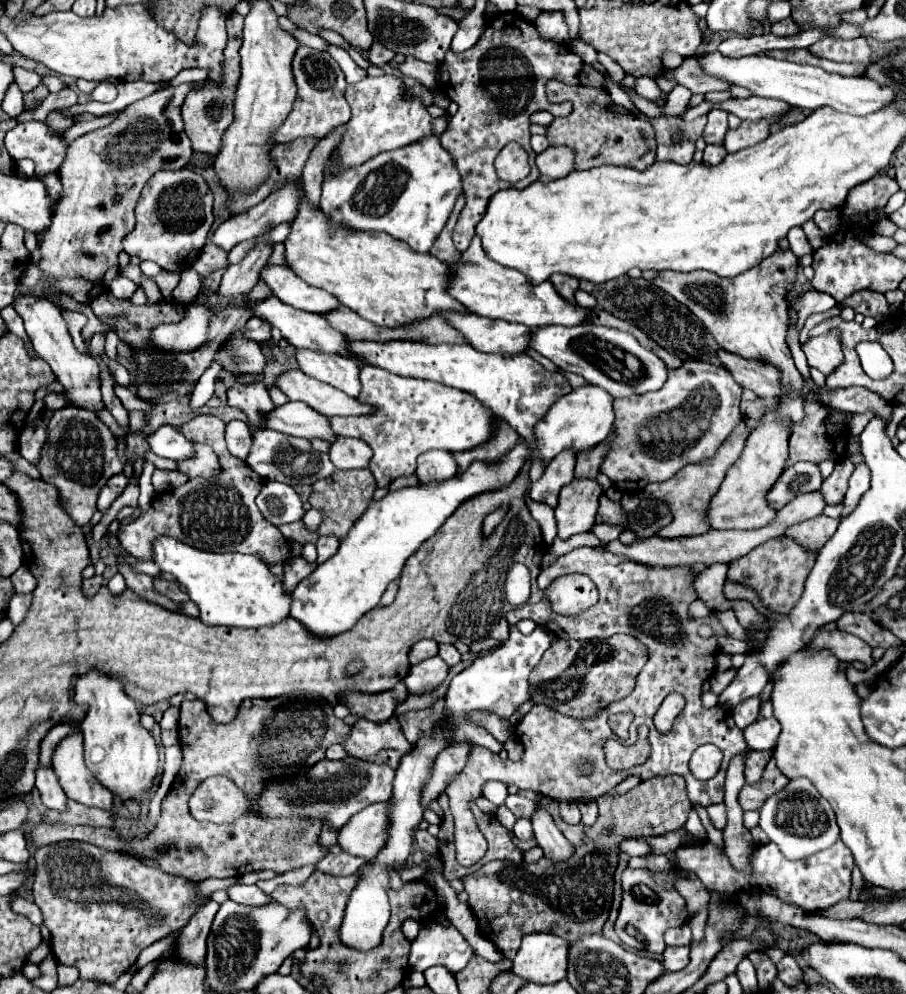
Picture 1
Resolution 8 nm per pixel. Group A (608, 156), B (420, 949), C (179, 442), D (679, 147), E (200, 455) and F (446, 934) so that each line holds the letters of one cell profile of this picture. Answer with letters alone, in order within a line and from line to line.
A
B F
C
D
E

